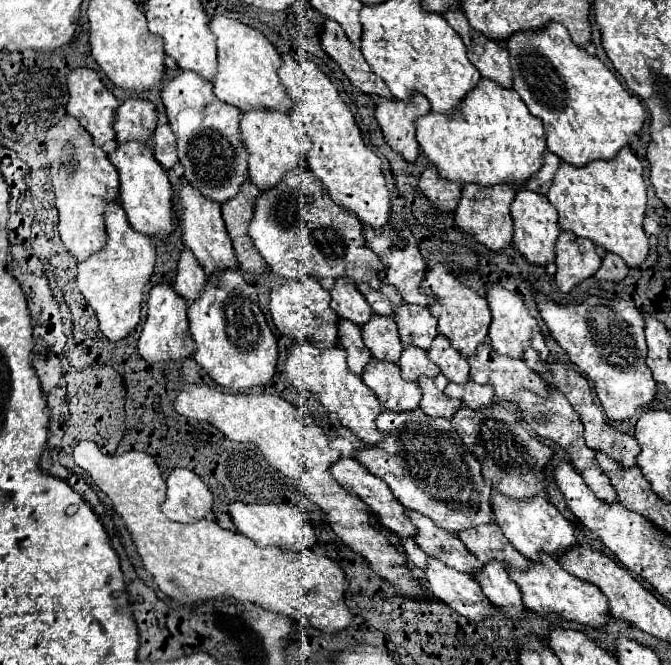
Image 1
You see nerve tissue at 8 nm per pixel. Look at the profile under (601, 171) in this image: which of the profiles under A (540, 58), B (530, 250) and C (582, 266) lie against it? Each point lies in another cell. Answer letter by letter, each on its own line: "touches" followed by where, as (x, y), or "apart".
A: touches (596, 159)
B: touches (556, 212)
C: touches (583, 238)

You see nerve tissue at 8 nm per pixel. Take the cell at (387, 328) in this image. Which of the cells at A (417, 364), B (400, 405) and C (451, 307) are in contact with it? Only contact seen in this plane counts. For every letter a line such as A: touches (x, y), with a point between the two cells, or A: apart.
A: touches (400, 355)
B: touches (384, 360)
C: apart

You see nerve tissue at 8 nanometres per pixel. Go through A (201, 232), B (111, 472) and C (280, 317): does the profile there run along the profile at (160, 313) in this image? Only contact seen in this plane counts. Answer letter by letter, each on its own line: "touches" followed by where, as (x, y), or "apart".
A: apart
B: apart
C: apart

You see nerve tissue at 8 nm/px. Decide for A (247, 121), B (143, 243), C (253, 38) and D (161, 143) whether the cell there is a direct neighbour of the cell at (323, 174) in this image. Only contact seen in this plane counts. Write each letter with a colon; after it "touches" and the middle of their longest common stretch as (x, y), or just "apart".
A: touches (304, 128)
B: apart
C: touches (280, 79)
D: apart

